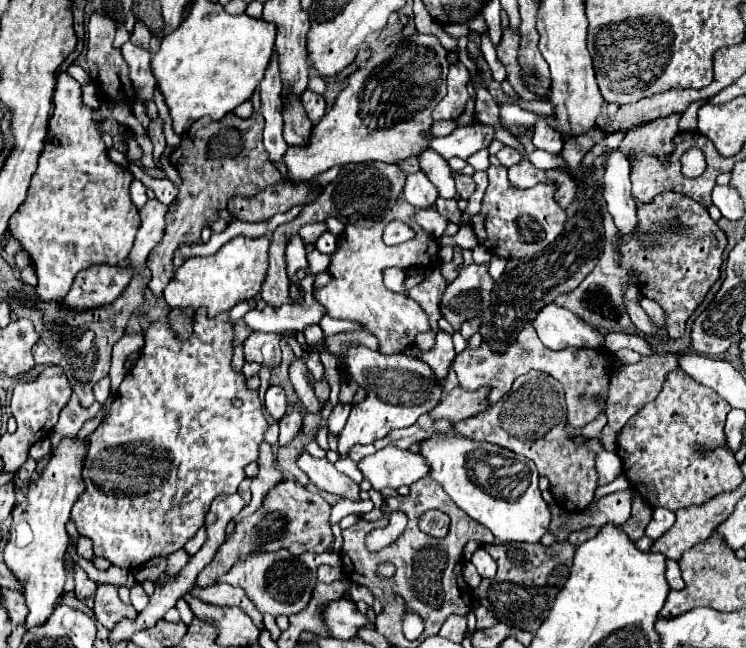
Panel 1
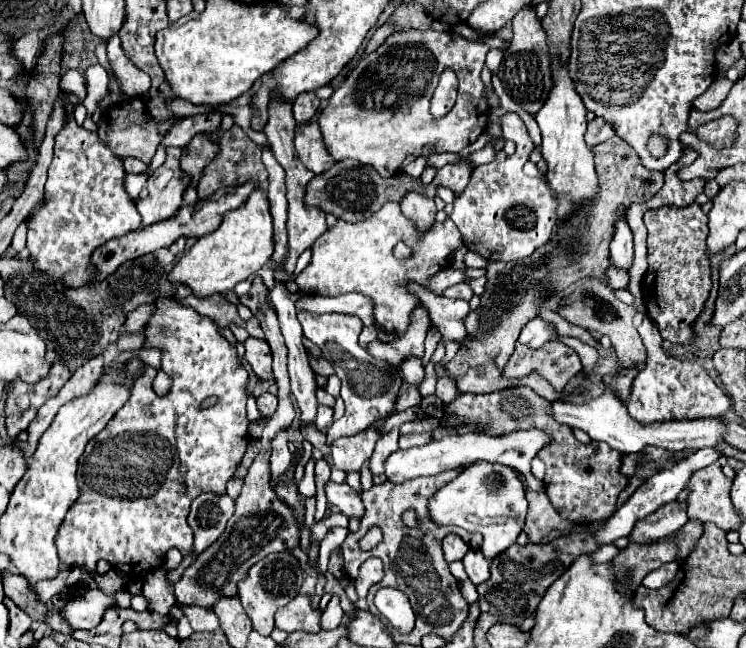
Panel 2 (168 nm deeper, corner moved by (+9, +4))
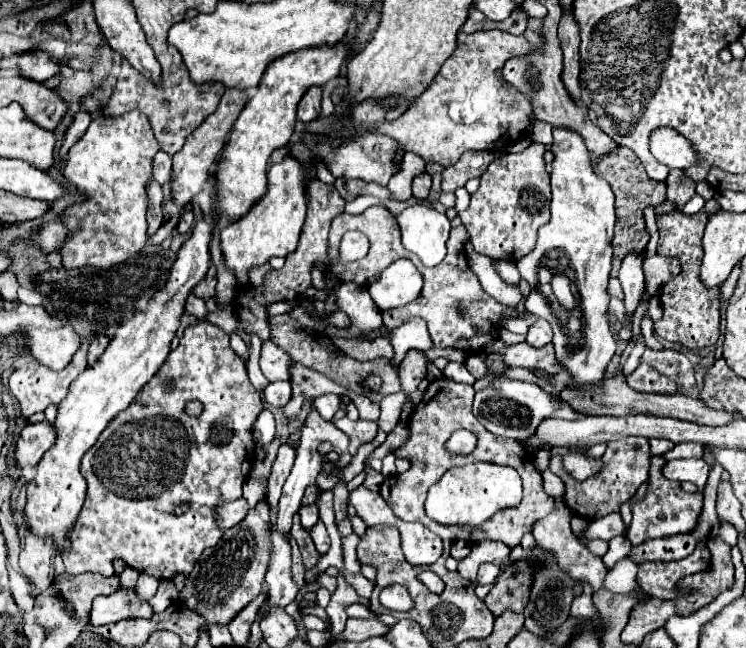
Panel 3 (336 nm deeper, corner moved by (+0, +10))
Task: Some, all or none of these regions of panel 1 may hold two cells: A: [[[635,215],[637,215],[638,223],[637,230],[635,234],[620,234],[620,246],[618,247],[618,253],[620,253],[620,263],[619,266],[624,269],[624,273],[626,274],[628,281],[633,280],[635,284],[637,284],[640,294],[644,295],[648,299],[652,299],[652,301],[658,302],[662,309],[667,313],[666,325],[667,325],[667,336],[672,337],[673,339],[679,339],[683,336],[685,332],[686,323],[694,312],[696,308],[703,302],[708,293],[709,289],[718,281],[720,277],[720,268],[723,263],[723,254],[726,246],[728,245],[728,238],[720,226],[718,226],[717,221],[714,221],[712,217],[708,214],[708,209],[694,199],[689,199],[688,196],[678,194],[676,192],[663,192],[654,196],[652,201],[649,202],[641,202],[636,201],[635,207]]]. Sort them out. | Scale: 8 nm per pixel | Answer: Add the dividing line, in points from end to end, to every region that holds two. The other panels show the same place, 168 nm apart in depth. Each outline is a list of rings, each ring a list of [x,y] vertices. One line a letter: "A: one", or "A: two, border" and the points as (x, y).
A: one

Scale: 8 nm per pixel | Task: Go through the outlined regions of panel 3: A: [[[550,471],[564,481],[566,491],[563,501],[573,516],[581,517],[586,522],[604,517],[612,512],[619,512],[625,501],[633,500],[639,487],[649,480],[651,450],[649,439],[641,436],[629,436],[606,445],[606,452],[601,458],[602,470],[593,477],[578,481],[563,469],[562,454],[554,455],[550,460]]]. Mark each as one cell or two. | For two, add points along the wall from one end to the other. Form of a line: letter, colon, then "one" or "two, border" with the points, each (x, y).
A: one

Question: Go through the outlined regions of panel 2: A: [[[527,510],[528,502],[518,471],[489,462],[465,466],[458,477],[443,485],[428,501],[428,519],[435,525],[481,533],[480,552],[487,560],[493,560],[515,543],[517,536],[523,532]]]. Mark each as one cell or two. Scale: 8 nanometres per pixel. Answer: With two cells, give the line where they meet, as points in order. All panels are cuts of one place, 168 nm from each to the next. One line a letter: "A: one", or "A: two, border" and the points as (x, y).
A: one

